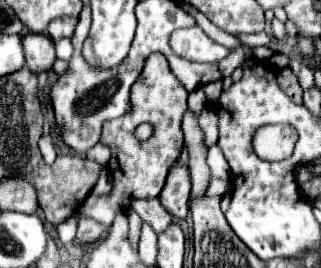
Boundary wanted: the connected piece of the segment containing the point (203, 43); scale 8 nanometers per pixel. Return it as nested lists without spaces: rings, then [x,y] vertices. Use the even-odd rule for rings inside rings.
[[[199,25],[173,31],[171,49],[183,59],[205,61],[205,63],[221,61],[231,53],[227,47],[217,45],[213,39],[209,39],[207,33]]]

